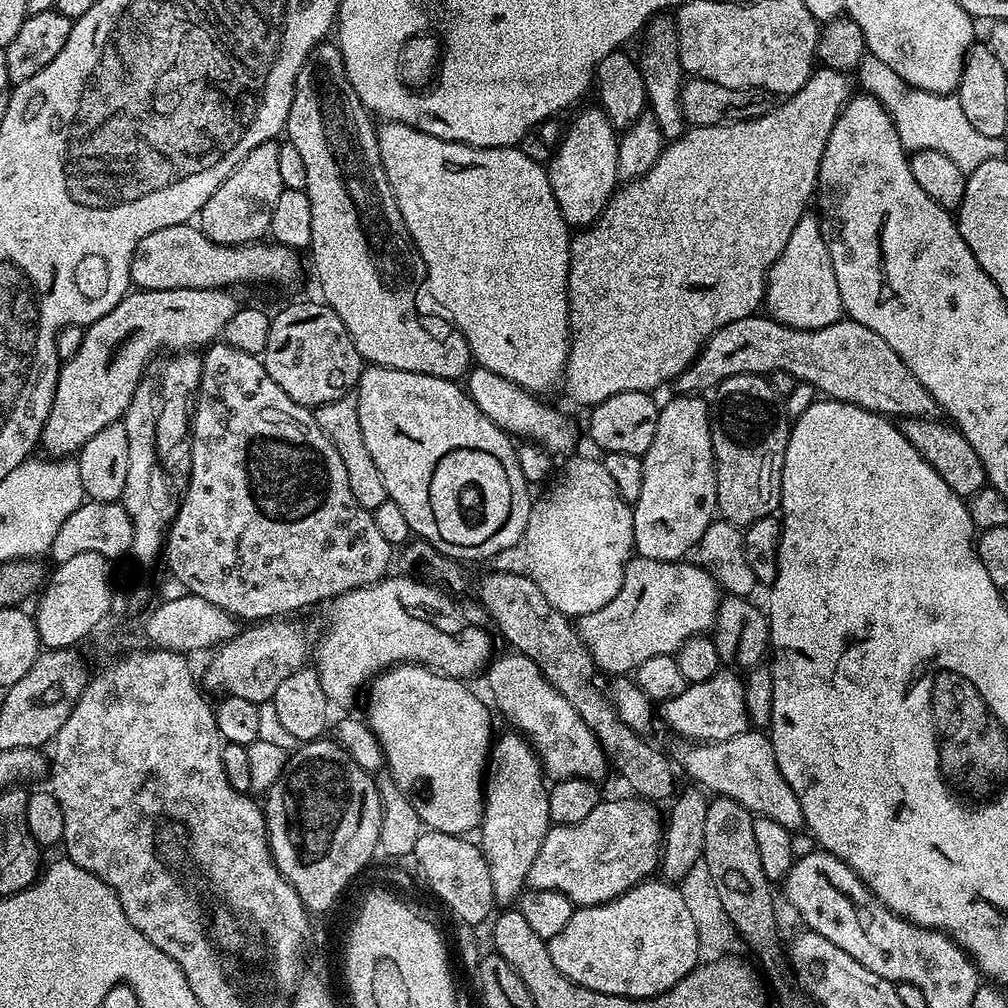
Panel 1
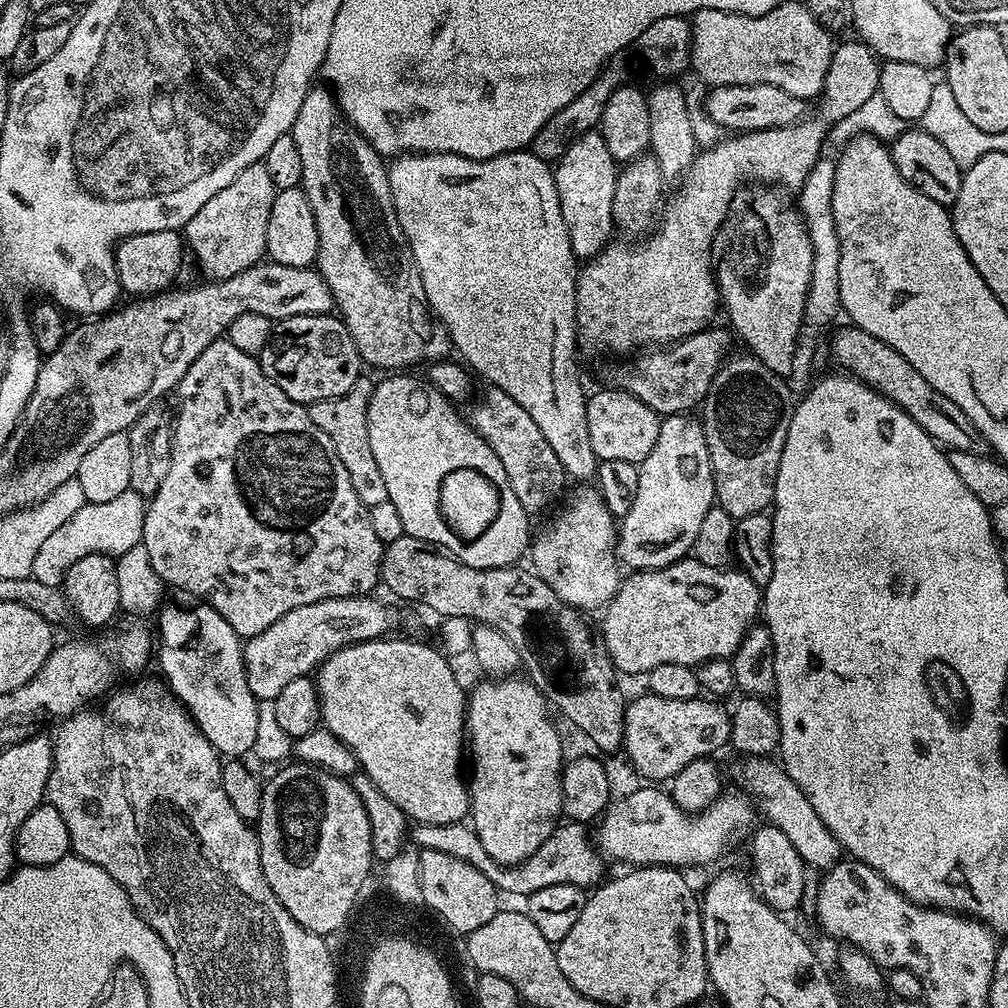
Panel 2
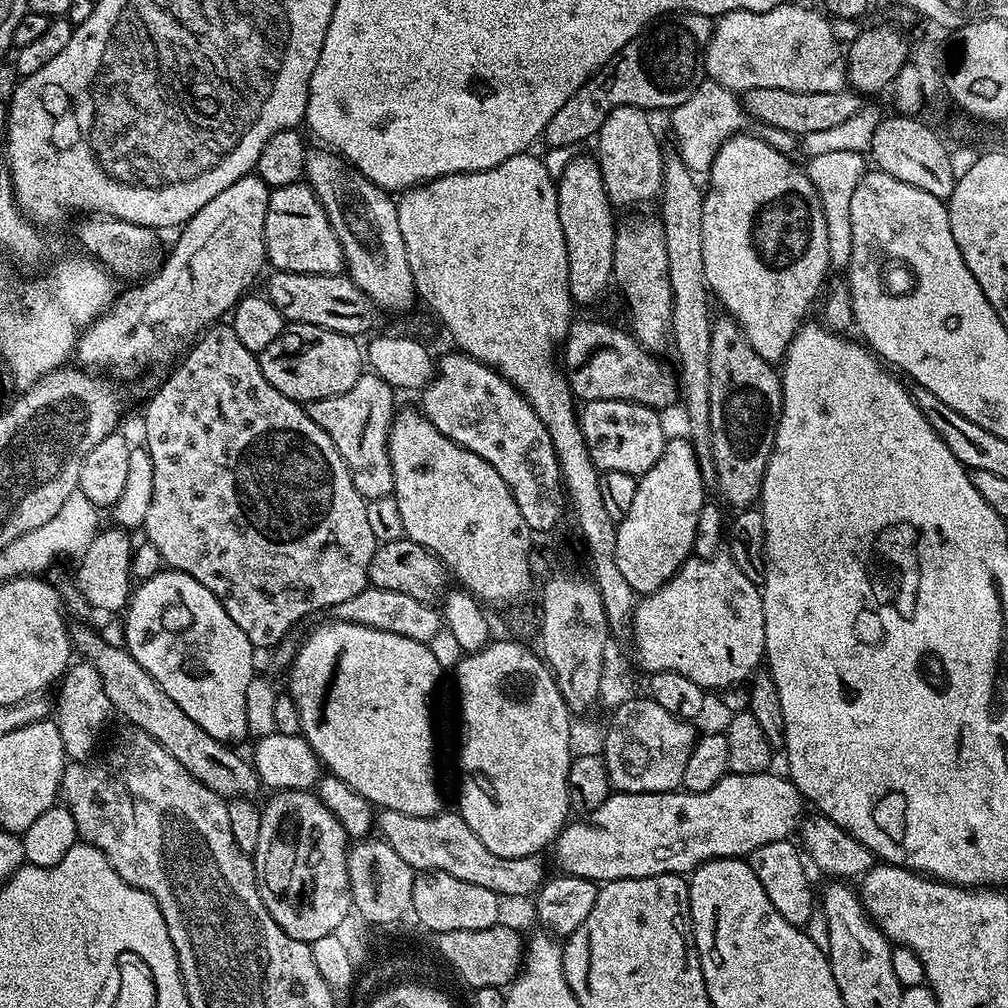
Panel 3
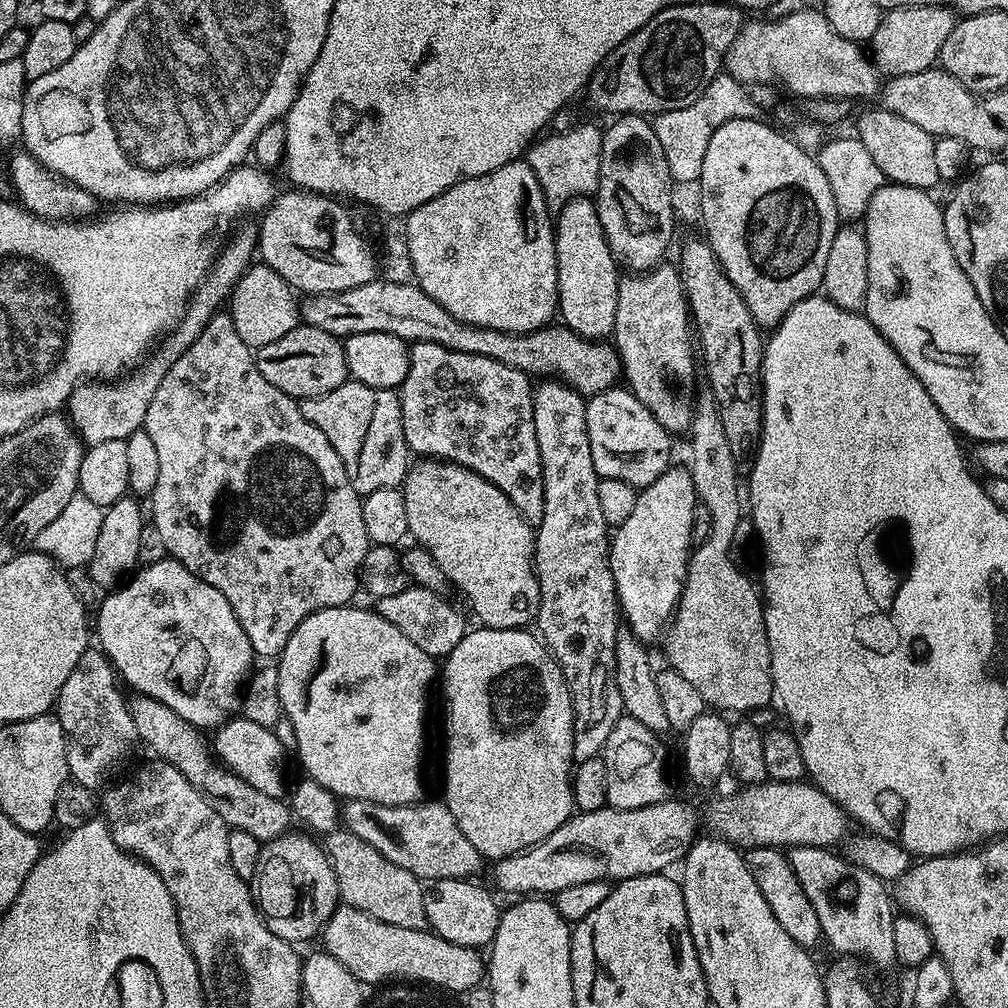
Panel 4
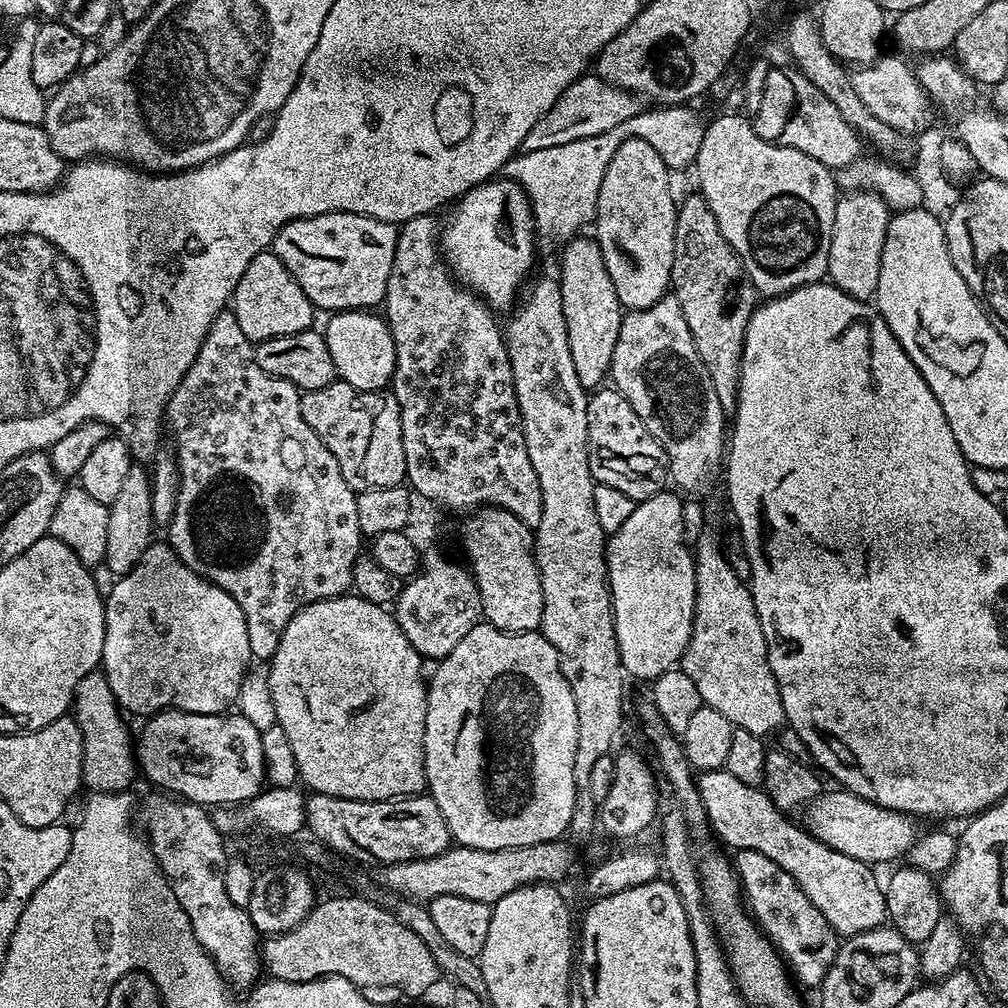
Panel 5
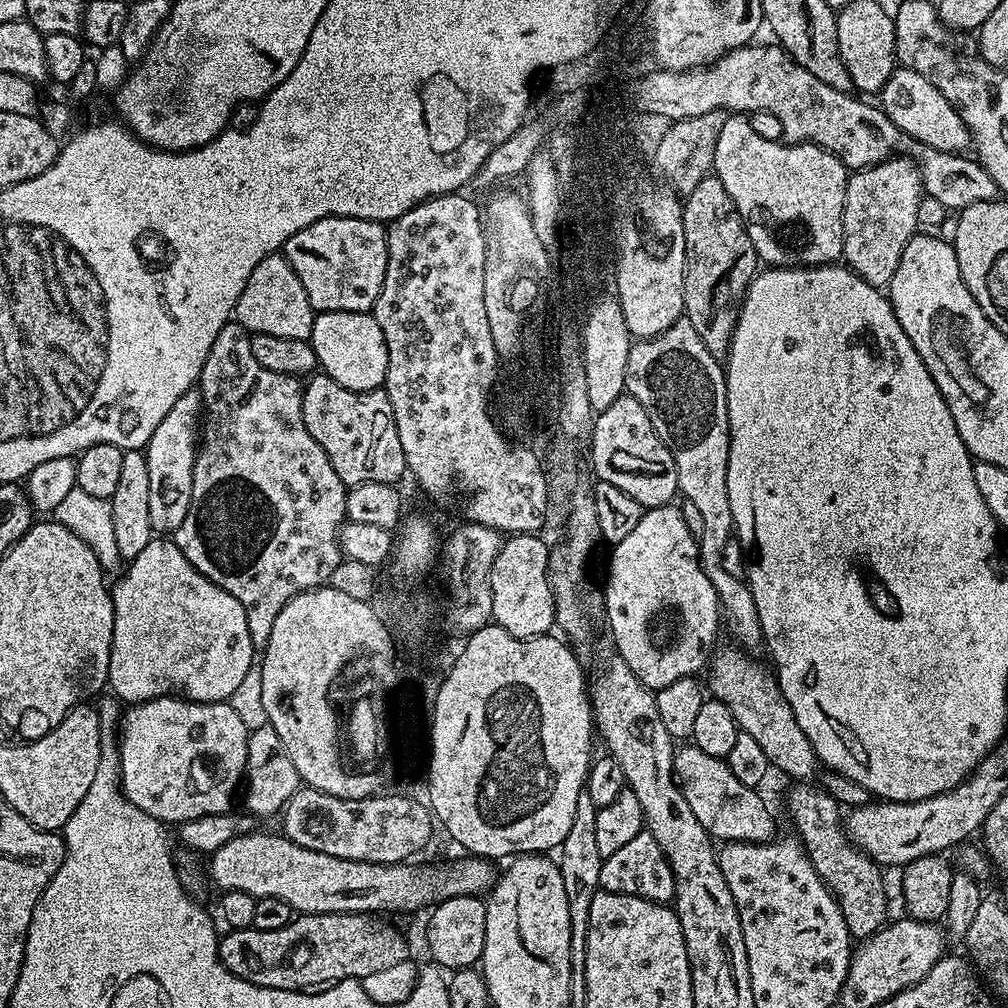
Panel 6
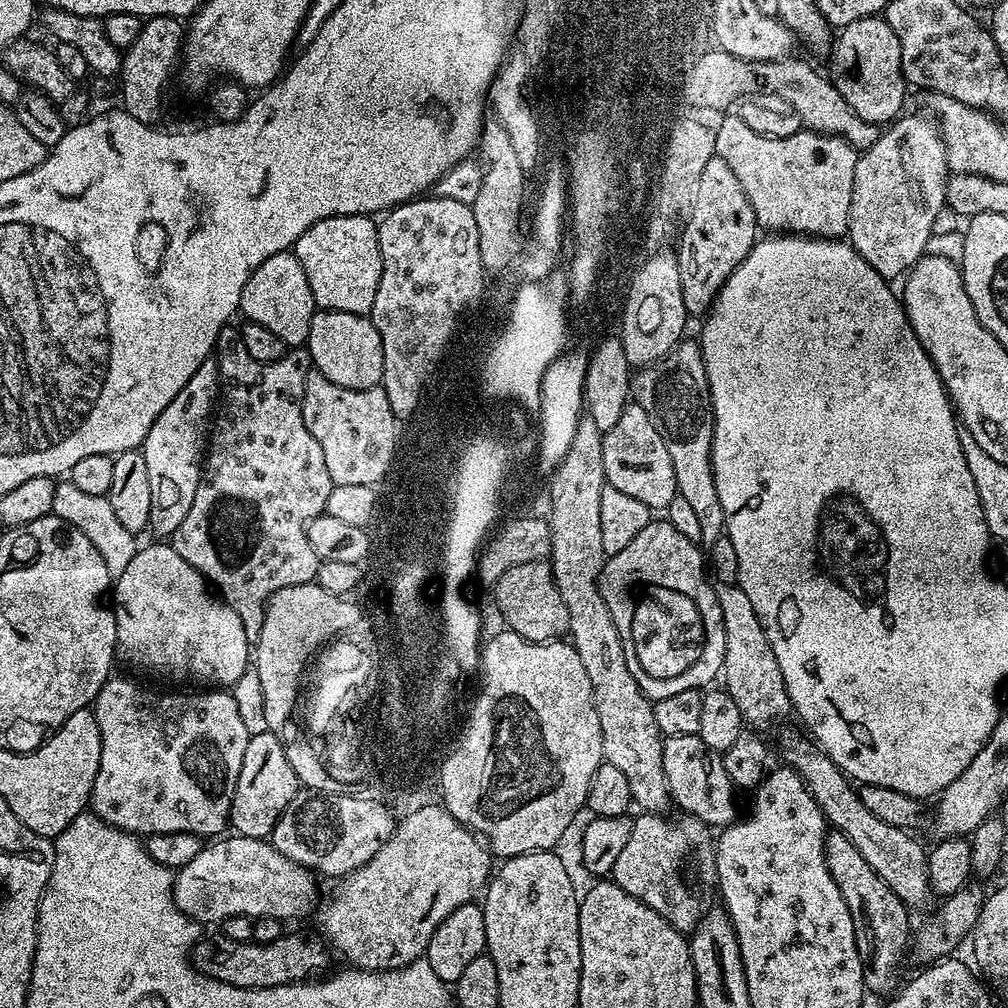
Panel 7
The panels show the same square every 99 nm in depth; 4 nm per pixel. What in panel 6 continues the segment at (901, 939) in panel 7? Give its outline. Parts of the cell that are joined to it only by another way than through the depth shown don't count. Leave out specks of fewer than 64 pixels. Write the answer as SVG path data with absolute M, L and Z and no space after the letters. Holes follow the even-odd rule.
M796 782L791 785L793 788L788 792L788 816L792 819L793 826L796 827L795 835L804 845L804 851L807 852L814 870L840 903L840 909L848 927L848 935L852 937L853 941L859 942L867 936L873 936L879 928L884 927L889 919L888 896L884 893L884 876L880 873L883 871L881 865L857 848L842 831L841 805L837 804L834 797L829 795L826 790L818 786L815 788L814 785L815 783L812 782Z

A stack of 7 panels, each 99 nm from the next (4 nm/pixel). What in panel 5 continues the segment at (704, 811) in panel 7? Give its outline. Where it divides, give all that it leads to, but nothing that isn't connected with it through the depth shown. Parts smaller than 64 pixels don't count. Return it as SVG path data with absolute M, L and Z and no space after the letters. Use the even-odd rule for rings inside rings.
M721 770L699 773L696 789L715 839L717 836L732 850L754 850L778 862L778 866L782 866L782 870L786 870L786 874L802 886L802 894L806 894L806 898L822 910L822 918L830 922L837 937L857 936L881 927L888 920L884 888L881 881L880 884L876 881L872 873L875 871L869 865L858 862L858 858L838 854L838 850L830 850L830 846L818 842L818 838L776 808L763 787L746 786L746 782L738 782L734 774Z

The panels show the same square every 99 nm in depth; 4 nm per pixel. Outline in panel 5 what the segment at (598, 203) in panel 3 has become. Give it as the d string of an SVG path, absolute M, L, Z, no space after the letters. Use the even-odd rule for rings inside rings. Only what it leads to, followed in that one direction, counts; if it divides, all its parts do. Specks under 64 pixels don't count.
M592 238L580 239L569 240L559 253L558 281L574 367L582 386L587 390L596 390L605 383L612 370L614 342L618 342L622 309L618 294L614 294L614 282L610 282L610 270L606 270L606 262L602 262L599 244Z

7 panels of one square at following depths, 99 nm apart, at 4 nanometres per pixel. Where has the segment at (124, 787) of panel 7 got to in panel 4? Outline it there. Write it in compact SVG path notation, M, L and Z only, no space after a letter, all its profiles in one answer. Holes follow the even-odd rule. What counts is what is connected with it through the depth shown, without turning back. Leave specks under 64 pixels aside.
M240 714L231 720L225 720L219 728L215 729L214 736L216 736L216 744L214 740L215 755L229 772L232 772L238 778L242 778L247 784L254 786L254 790L258 790L262 794L279 797L285 795L284 756L286 756L286 749L282 746L282 742L278 742L273 729L266 726L258 726L258 722L250 722L243 714Z

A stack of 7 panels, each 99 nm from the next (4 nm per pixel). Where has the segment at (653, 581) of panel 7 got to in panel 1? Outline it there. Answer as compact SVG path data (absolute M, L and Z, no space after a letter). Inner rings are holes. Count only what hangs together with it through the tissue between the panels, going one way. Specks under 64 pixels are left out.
M676 394L673 400L661 407L658 414L658 430L654 430L654 442L644 455L642 470L642 494L638 494L632 509L633 542L635 555L665 562L680 562L688 551L699 545L706 526L710 526L716 510L716 459L712 453L712 435L708 417L709 401L700 394Z

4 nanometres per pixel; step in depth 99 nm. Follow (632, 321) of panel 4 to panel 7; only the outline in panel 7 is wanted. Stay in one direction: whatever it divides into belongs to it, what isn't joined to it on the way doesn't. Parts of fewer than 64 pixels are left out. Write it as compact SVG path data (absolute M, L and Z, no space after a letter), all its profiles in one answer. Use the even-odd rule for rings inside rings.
M681 342L658 364L637 371L634 376L634 400L650 414L654 426L662 434L674 462L677 493L693 507L702 527L699 543L710 550L725 533L725 511L718 498L713 478L712 439L716 413L712 410L712 395L704 355L699 343ZM717 583L715 589L718 606L722 606L722 626L726 626L723 691L734 698L749 729L765 730L792 712L778 658L774 658L774 650L770 650L770 638L766 638L766 630L762 630L762 622L758 622L758 614L754 614L754 606L750 598L746 598L746 590L742 590L739 583Z

